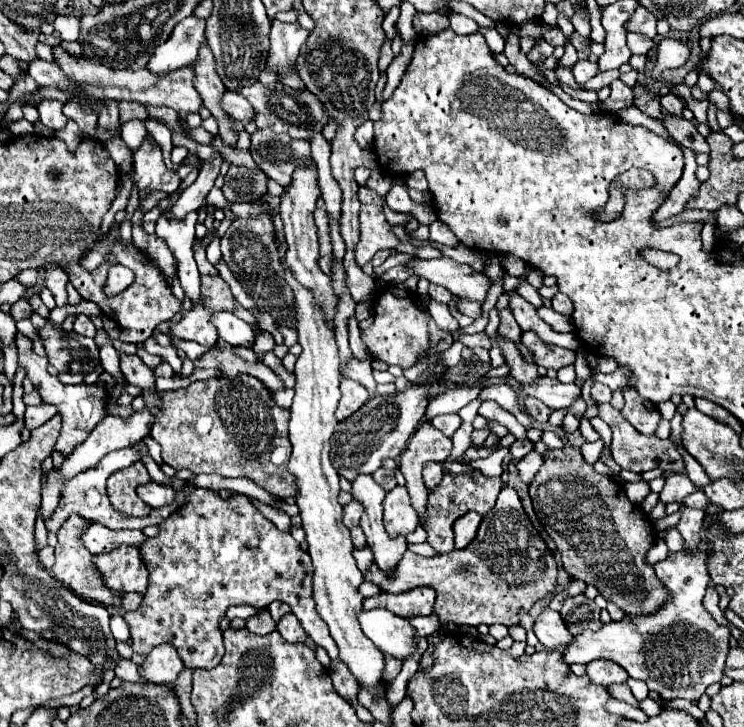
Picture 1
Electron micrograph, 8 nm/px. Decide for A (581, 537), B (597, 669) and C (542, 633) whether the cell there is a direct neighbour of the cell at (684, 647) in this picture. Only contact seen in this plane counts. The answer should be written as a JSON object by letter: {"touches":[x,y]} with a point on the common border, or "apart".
{"A":{"touches":[663,604]},"B":{"touches":[613,663]},"C":{"touches":[567,644]}}

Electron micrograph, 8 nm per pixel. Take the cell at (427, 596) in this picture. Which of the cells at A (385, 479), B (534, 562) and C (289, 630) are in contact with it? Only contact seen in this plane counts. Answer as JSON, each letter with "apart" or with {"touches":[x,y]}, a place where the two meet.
{"A":"apart","B":{"touches":[414,588]},"C":"apart"}

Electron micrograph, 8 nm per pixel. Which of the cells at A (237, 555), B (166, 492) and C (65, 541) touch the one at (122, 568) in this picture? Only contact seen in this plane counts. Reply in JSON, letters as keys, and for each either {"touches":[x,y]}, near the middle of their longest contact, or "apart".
{"A":{"touches":[145,567]},"B":"apart","C":{"touches":[102,580]}}

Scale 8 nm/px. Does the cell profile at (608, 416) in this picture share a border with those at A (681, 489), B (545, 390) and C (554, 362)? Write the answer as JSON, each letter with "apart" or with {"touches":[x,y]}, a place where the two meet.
{"A":{"touches":[673,473]},"B":"apart","C":"apart"}

